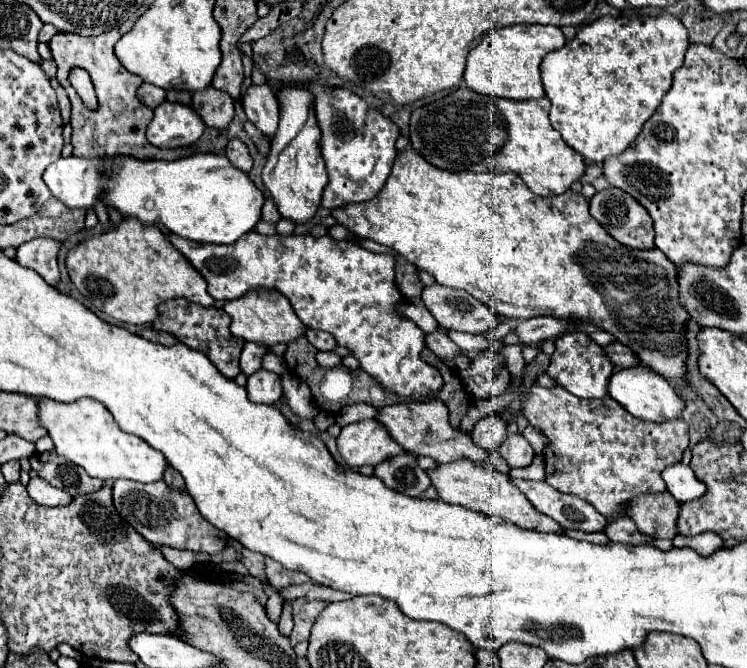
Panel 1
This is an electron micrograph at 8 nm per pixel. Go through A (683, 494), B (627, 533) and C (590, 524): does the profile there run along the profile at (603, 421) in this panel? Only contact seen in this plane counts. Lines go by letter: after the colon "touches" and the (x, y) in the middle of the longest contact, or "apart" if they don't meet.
A: touches (663, 478)
B: touches (617, 517)
C: touches (577, 497)

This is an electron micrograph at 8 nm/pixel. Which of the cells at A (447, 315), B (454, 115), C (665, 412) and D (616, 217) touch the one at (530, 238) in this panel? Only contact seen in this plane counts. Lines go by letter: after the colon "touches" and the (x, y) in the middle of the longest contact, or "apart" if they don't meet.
A: touches (469, 295)
B: touches (486, 171)
C: touches (659, 374)
D: touches (612, 235)

